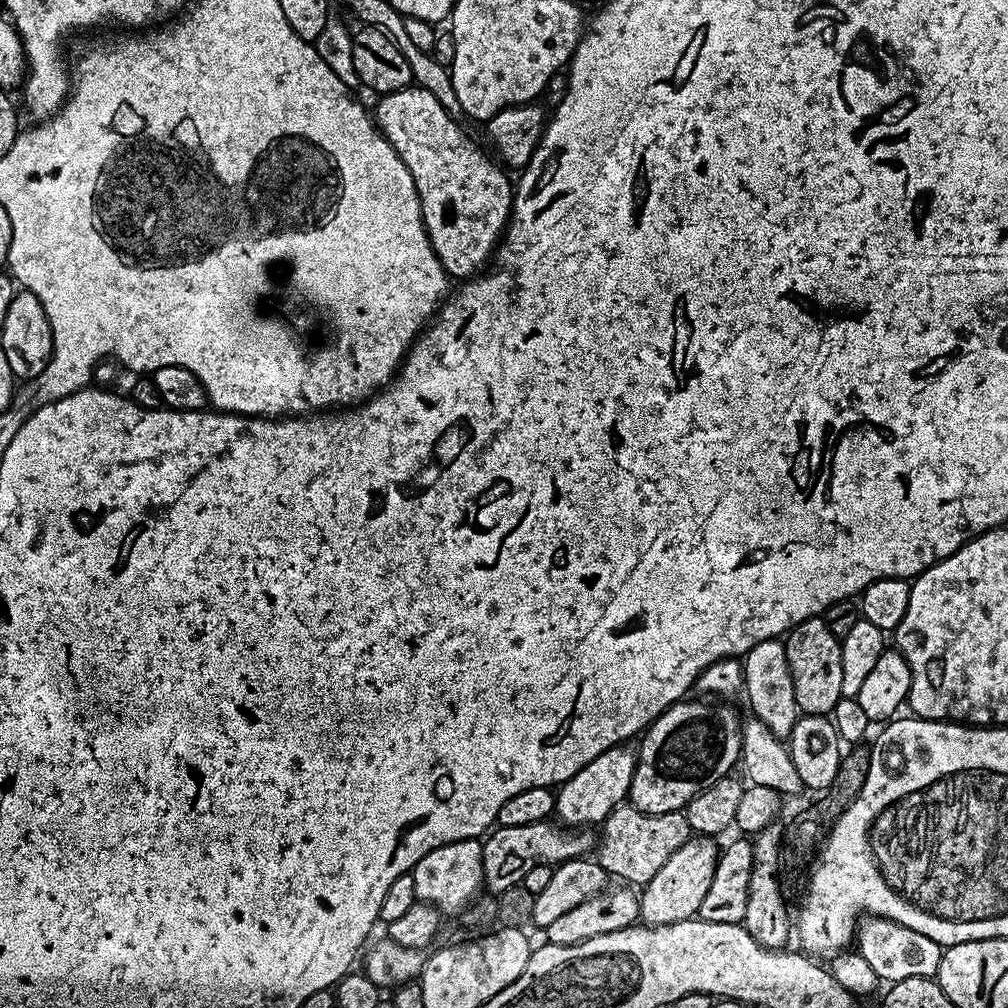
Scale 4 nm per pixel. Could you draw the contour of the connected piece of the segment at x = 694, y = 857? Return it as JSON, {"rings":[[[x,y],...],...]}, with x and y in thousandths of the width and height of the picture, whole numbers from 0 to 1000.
{"rings":[[[690,827],[673,843],[669,843],[669,847],[665,847],[661,859],[657,859],[657,863],[653,863],[653,867],[649,867],[649,871],[645,871],[645,875],[638,878],[637,884],[634,886],[635,913],[638,916],[644,919],[657,919],[658,917],[686,913],[693,906],[696,895],[700,891],[700,883],[704,883],[704,875],[708,875],[710,857],[714,854],[715,842],[710,841],[710,836],[709,832]]]}

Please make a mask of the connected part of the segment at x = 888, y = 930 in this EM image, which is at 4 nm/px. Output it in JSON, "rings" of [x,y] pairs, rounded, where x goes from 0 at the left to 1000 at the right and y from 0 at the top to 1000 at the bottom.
{"rings":[[[861,909],[852,914],[847,937],[853,948],[859,950],[859,954],[867,962],[870,973],[881,972],[882,977],[899,970],[928,969],[937,945],[937,940],[927,935],[927,931],[919,931],[919,927],[911,927],[911,923],[903,923],[874,909]]]}

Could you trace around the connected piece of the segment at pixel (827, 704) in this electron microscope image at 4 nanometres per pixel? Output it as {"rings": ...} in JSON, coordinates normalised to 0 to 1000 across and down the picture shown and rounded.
{"rings":[[[806,611],[788,621],[778,635],[780,657],[784,657],[784,673],[788,675],[788,692],[795,707],[820,711],[835,692],[834,632],[825,628],[817,611]]]}

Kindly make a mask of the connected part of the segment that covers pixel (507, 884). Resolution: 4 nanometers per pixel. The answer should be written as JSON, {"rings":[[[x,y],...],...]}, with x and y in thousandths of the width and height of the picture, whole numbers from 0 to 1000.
{"rings":[[[535,813],[526,819],[489,820],[479,830],[478,836],[480,881],[488,884],[488,887],[495,887],[506,883],[512,877],[519,877],[522,867],[530,863],[530,859],[551,859],[561,853],[582,850],[592,840],[593,829],[587,823],[561,823],[555,816]]]}

